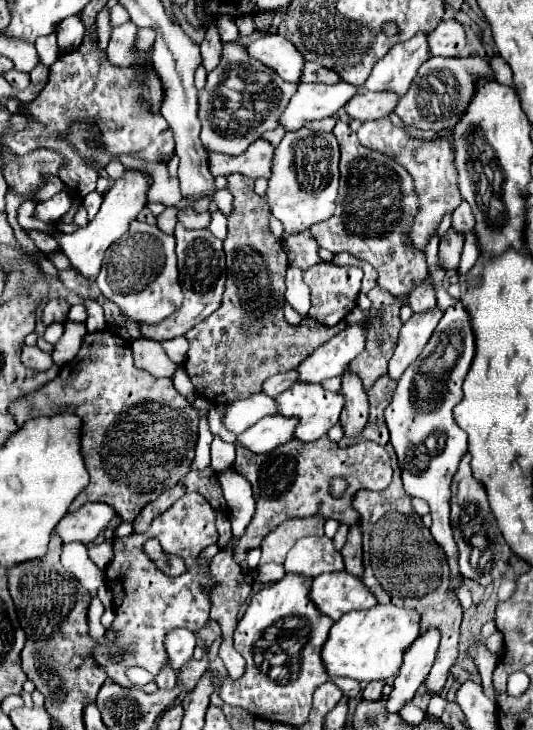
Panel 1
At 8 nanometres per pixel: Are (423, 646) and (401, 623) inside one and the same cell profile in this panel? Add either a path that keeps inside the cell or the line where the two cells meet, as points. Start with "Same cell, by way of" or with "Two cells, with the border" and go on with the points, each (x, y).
Two cells, with the border (391, 681), (396, 677), (403, 665), (404, 653), (420, 635)

